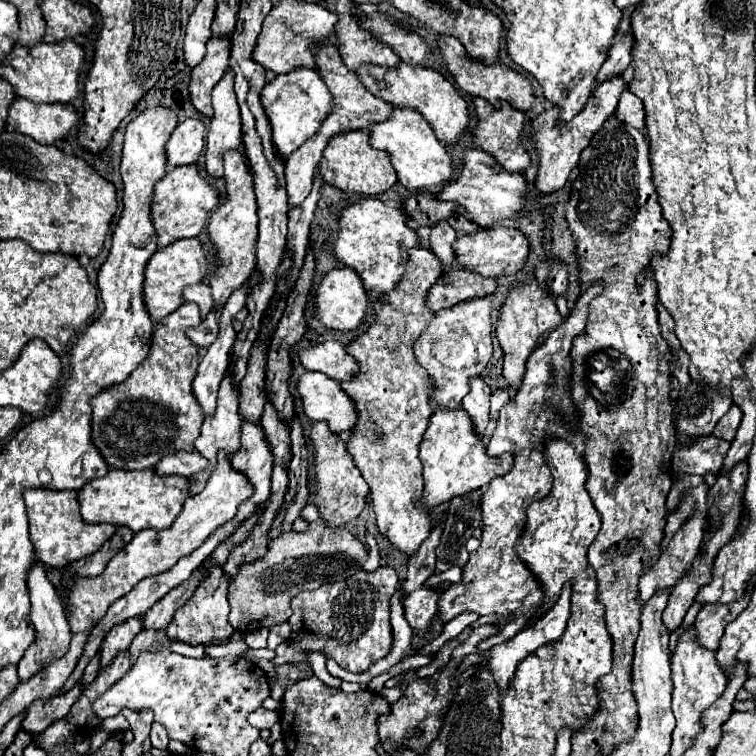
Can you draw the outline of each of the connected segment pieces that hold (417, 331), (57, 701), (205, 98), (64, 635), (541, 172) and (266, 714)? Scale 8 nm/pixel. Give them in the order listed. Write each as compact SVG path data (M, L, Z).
M413 247L401 283L373 301L375 321L345 347L359 363L359 373L341 383L341 391L353 399L357 411L357 423L345 447L369 485L379 531L405 555L413 555L433 529L429 513L417 509L413 503L413 499L423 493L419 443L431 417L431 379L425 369L417 365L413 343L433 319L433 313L425 305L425 297L441 273L441 261L429 249Z
M75 683L63 695L53 695L53 699L45 699L45 701L37 699L37 703L31 703L31 707L27 709L27 717L23 719L23 729L29 731L31 735L39 735L41 731L45 731L45 727L49 727L49 723L63 719L69 713L71 705L81 695L81 689L83 685Z
M211 37L207 43L207 55L191 73L189 97L193 107L205 117L213 115L211 91L229 67L229 51L231 51L231 45L227 37L221 37L221 39Z
M35 561L33 567L29 569L29 575L27 575L27 589L29 589L29 599L31 599L31 613L29 613L29 619L31 619L31 625L35 629L35 641L31 643L31 647L27 647L25 655L21 657L21 661L17 663L17 673L19 673L19 679L25 681L25 679L31 679L41 667L45 667L49 661L53 659L59 659L61 655L67 653L69 649L69 641L71 641L71 631L69 631L69 625L67 625L67 617L65 617L65 611L61 607L61 599L55 591L55 587L49 583L49 579L45 577L45 567L41 561Z
M615 77L611 81L601 83L593 95L589 97L589 103L583 107L583 111L571 119L569 123L561 123L555 125L555 119L559 115L559 107L551 107L547 111L543 111L531 125L531 137L539 155L539 169L537 169L537 177L535 177L535 187L539 191L539 195L549 195L553 191L559 191L565 187L569 173L577 167L577 159L579 153L589 145L589 139L601 129L601 125L605 123L605 119L609 119L615 109L617 109L617 101L619 95L625 91L625 81L623 77Z
M259 707L257 711L253 711L253 713L247 717L247 721L249 721L255 729L269 729L273 723L279 721L279 717L277 717L275 711L267 711L267 709Z

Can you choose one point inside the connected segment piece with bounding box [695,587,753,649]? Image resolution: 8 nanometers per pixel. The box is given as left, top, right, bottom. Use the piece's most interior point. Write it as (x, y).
(713, 618)

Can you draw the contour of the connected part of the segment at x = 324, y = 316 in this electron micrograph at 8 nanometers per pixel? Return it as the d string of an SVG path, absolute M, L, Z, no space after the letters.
M349 267L343 269L331 269L325 273L325 277L319 283L319 289L313 297L313 307L315 307L315 319L323 323L329 329L339 329L339 331L353 331L361 325L365 311L367 311L369 299L365 293L365 287L361 283L361 277L357 277Z

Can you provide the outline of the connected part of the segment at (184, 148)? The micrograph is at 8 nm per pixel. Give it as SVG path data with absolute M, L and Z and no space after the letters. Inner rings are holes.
M185 119L175 127L171 139L165 145L167 165L171 167L191 165L199 159L203 147L205 147L205 125L199 119Z

